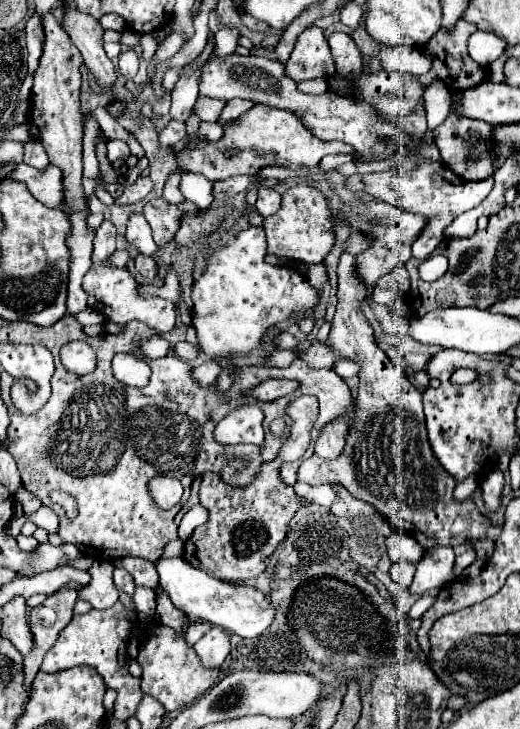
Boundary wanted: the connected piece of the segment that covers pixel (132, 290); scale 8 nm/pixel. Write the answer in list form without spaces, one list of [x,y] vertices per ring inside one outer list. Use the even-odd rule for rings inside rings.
[[[102,221],[102,225],[96,231],[96,239],[94,239],[94,251],[92,251],[92,269],[86,273],[84,277],[84,291],[88,293],[88,307],[92,307],[94,311],[102,313],[106,319],[126,325],[130,321],[142,321],[148,327],[156,329],[158,335],[160,333],[170,333],[174,329],[174,321],[176,321],[176,309],[170,301],[164,299],[142,299],[138,293],[140,281],[134,277],[134,273],[126,267],[118,269],[118,267],[110,267],[110,255],[116,251],[116,227],[110,221]]]

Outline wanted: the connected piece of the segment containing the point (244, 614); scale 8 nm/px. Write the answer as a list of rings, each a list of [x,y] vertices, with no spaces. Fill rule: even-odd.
[[[160,557],[154,561],[154,567],[160,575],[160,587],[168,593],[176,609],[180,609],[184,615],[192,615],[194,619],[224,627],[228,633],[236,633],[240,637],[258,637],[276,615],[276,607],[260,589],[216,579],[202,569],[186,565],[184,557]]]

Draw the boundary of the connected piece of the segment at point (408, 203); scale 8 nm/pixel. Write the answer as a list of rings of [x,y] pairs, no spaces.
[[[422,161],[418,169],[414,171],[382,171],[382,173],[368,173],[368,175],[352,175],[348,177],[348,187],[356,191],[366,191],[374,197],[378,197],[384,203],[390,203],[398,209],[406,209],[412,213],[422,213],[428,217],[428,223],[424,231],[418,235],[418,239],[412,243],[412,257],[416,259],[426,259],[432,255],[432,251],[438,247],[438,243],[444,239],[442,233],[444,229],[452,223],[454,217],[460,213],[480,205],[491,192],[494,186],[494,178],[490,176],[482,181],[469,181],[460,179],[452,171],[452,181],[448,181],[442,173],[446,169],[440,163],[430,163]]]

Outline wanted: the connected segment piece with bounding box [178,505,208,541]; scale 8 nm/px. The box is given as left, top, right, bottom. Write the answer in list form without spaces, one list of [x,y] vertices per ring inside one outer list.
[[[194,505],[190,511],[184,513],[184,517],[182,517],[182,521],[180,521],[180,527],[178,527],[180,539],[186,541],[186,539],[192,535],[192,531],[194,531],[196,527],[204,525],[206,521],[208,521],[208,511],[206,511],[202,505]]]

